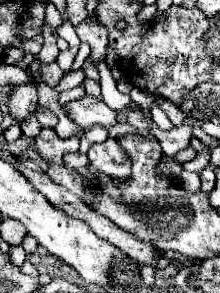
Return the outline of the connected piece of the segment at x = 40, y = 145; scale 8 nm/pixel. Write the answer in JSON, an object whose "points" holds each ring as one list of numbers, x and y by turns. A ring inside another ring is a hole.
{"points":[[42,129,40,135,36,137,36,149,48,163,60,165,64,153,78,151,78,139,76,137,60,139,54,129]]}

